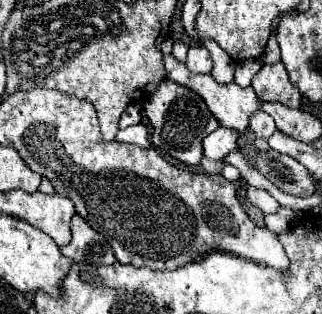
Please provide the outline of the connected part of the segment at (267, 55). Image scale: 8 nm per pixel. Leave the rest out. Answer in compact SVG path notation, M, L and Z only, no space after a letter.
M276 30L272 32L272 35L270 36L266 45L267 48L265 49L264 54L260 57L260 61L263 64L275 63L281 60L280 48L275 39Z

